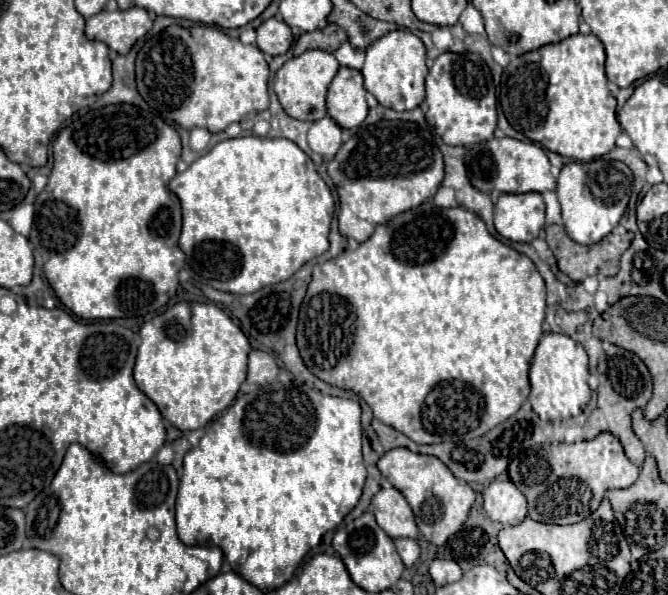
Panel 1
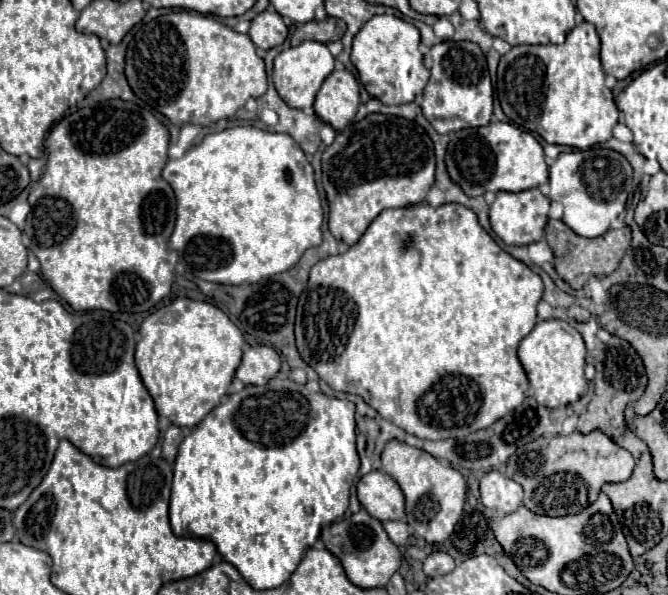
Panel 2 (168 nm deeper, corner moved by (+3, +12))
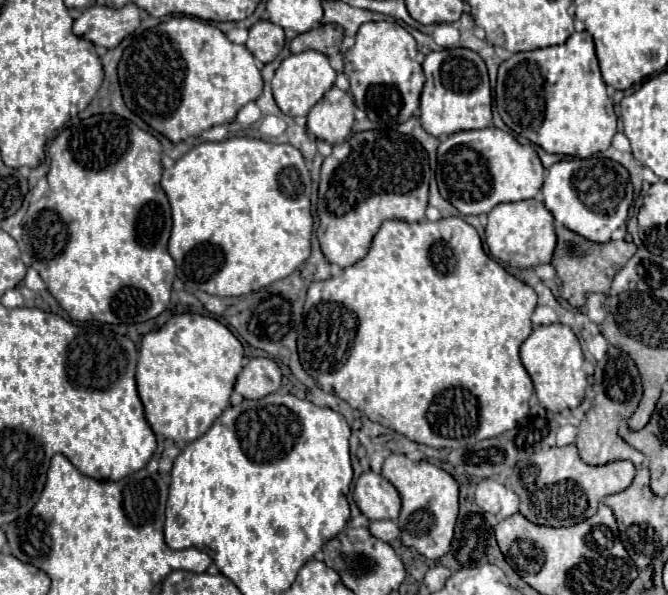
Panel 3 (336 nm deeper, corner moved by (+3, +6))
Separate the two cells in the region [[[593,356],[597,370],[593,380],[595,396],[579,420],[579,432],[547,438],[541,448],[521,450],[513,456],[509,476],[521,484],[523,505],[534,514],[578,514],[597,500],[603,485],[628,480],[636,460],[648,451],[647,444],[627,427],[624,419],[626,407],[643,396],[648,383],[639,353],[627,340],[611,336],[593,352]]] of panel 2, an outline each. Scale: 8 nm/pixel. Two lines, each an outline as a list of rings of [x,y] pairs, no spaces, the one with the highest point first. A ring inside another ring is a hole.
[[[611,336],[605,344],[601,344],[595,352],[595,396],[587,406],[587,412],[581,416],[577,430],[581,433],[592,432],[592,430],[601,430],[605,432],[615,444],[628,450],[633,458],[638,460],[639,457],[648,451],[647,444],[637,436],[629,427],[624,419],[624,413],[629,403],[635,403],[645,393],[648,378],[645,373],[645,366],[635,351],[635,348],[623,338]]]
[[[601,430],[569,436],[547,438],[537,450],[521,450],[513,456],[509,476],[521,484],[524,491],[523,505],[534,514],[568,516],[578,514],[595,502],[603,485],[624,482],[630,478],[636,461],[625,448],[618,446]]]

